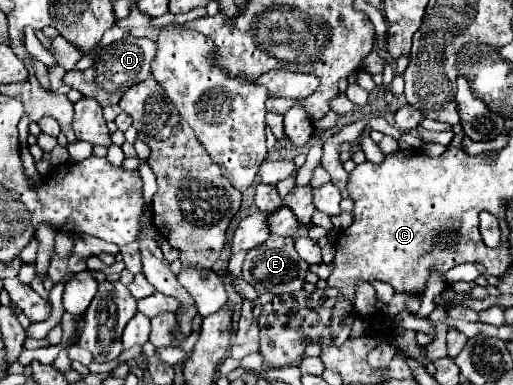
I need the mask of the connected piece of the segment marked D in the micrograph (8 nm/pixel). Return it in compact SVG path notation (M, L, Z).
M126 36L110 46L104 46L98 56L94 58L94 64L84 70L70 70L64 76L64 82L76 90L80 90L84 96L88 98L96 98L102 106L108 104L118 104L120 96L136 82L142 82L150 76L150 64L152 58L156 54L156 44L148 38L134 38L134 36Z

